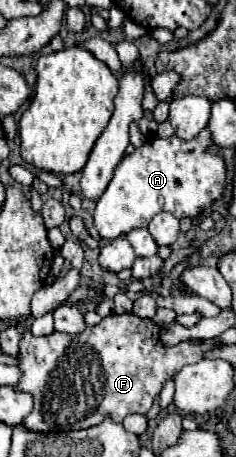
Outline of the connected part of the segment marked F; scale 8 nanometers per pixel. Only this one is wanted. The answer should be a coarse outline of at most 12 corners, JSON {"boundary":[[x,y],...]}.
{"boundary":[[108,315],[20,339],[16,389],[36,433],[146,415],[214,341],[166,349]]}

